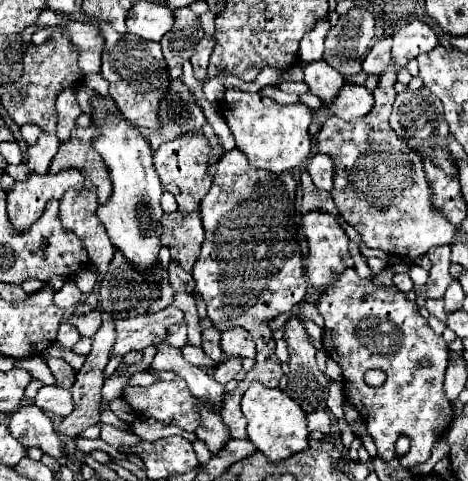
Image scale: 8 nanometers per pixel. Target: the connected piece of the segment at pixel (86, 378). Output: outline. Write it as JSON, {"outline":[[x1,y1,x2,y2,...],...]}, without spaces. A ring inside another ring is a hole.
{"outline":[[105,318,103,324,99,326,97,334,93,336,93,350,91,354,87,356,87,362,85,366,77,372,77,382,73,384,71,388,71,394,73,394,73,402,75,402,75,410,73,414,65,416,61,426,59,426,59,434,63,436,69,436,69,438,75,438,79,436,83,430,87,430,89,426,97,424,99,422,99,408,101,408,101,386,103,386,103,370,111,358,111,348,113,348,113,342,117,338,117,332,115,332,115,320,113,318]]}

